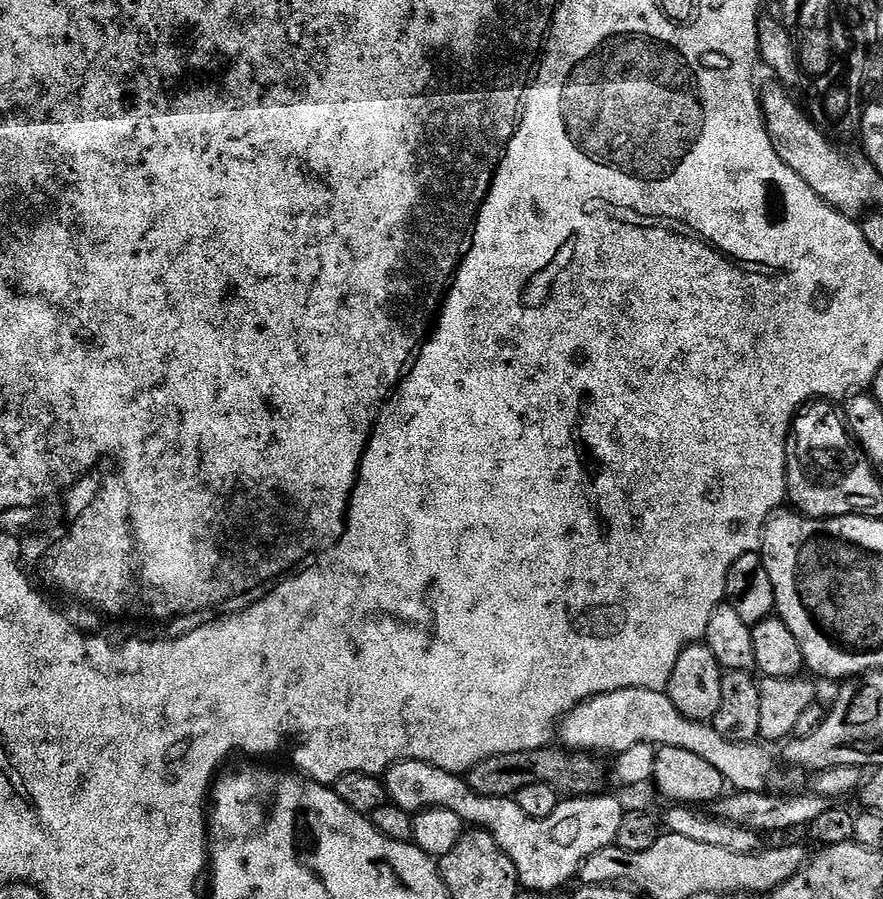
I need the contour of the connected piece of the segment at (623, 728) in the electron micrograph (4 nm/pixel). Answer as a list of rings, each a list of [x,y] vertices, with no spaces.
[[[627,688],[590,698],[560,721],[558,740],[565,749],[579,754],[619,754],[639,744],[690,750],[690,754],[698,754],[698,758],[710,762],[710,766],[722,774],[725,785],[738,792],[768,792],[776,780],[776,764],[771,754],[759,748],[764,746],[756,742],[735,744],[724,740],[711,723],[694,722],[683,716],[667,691]]]

